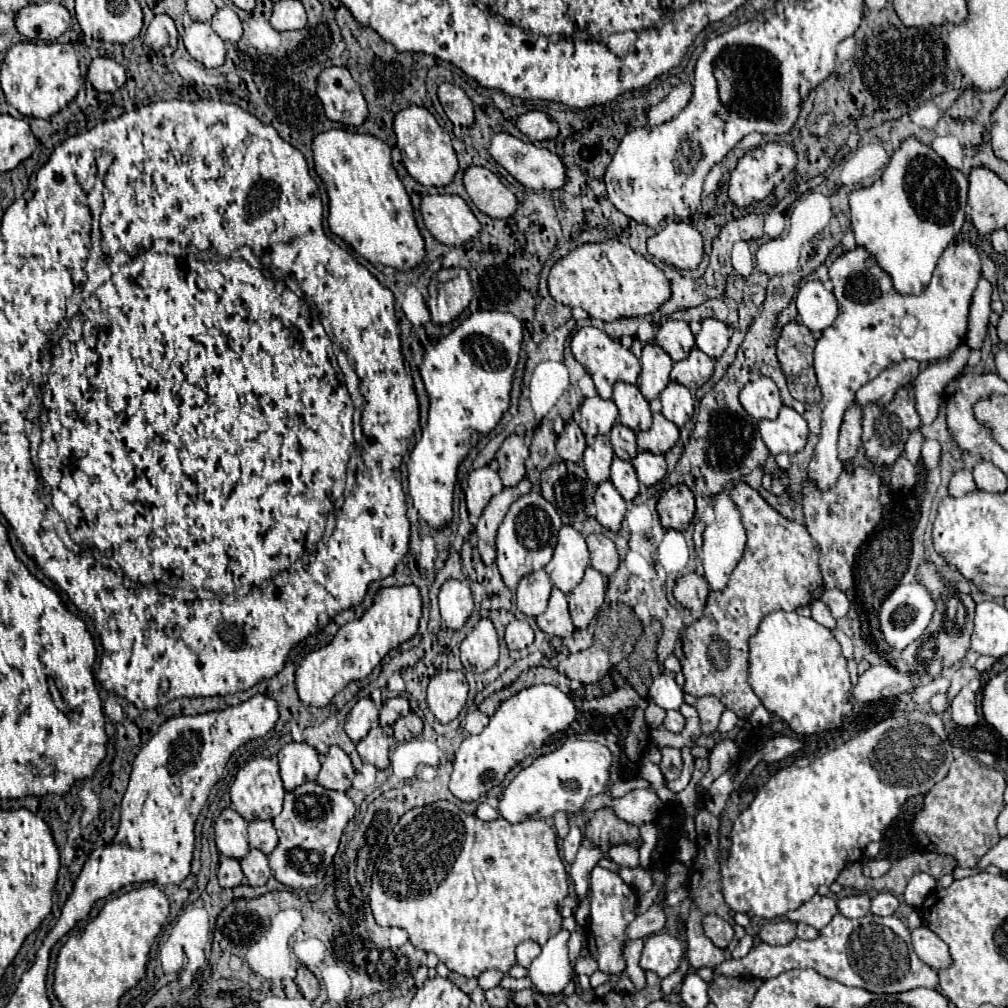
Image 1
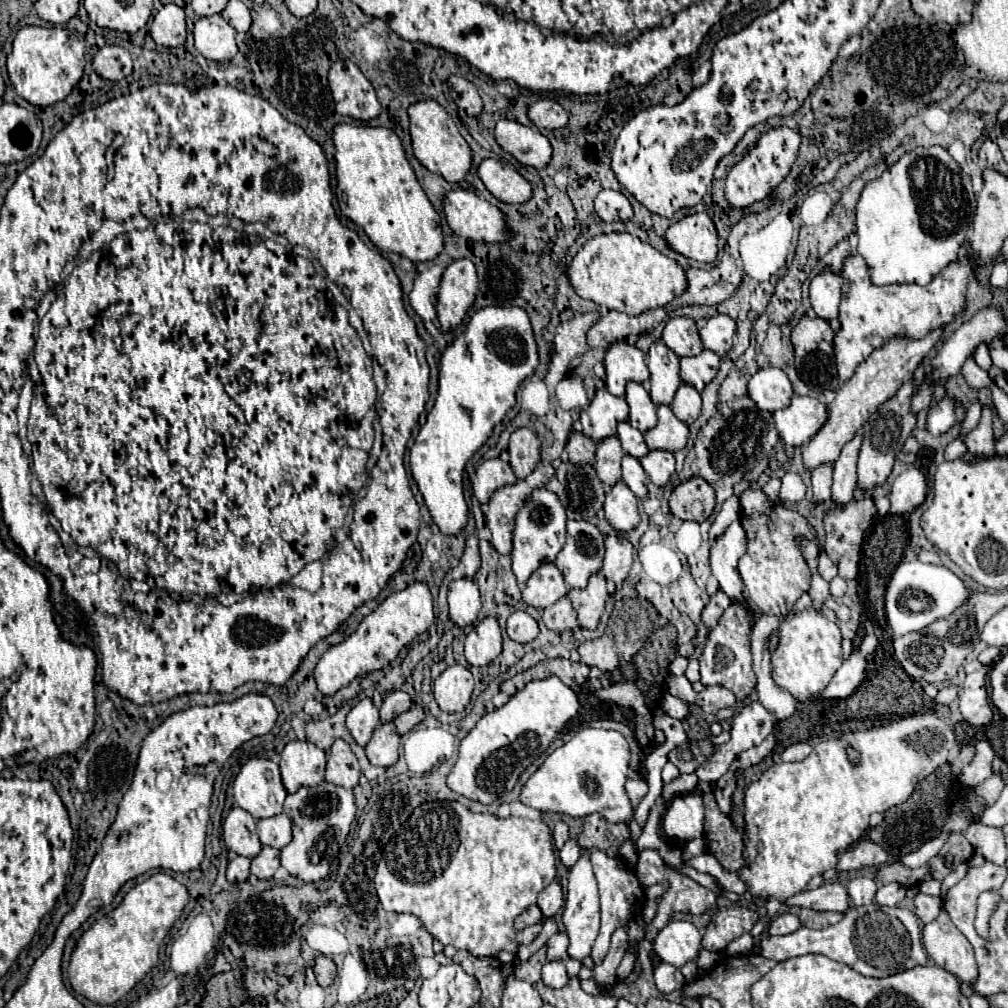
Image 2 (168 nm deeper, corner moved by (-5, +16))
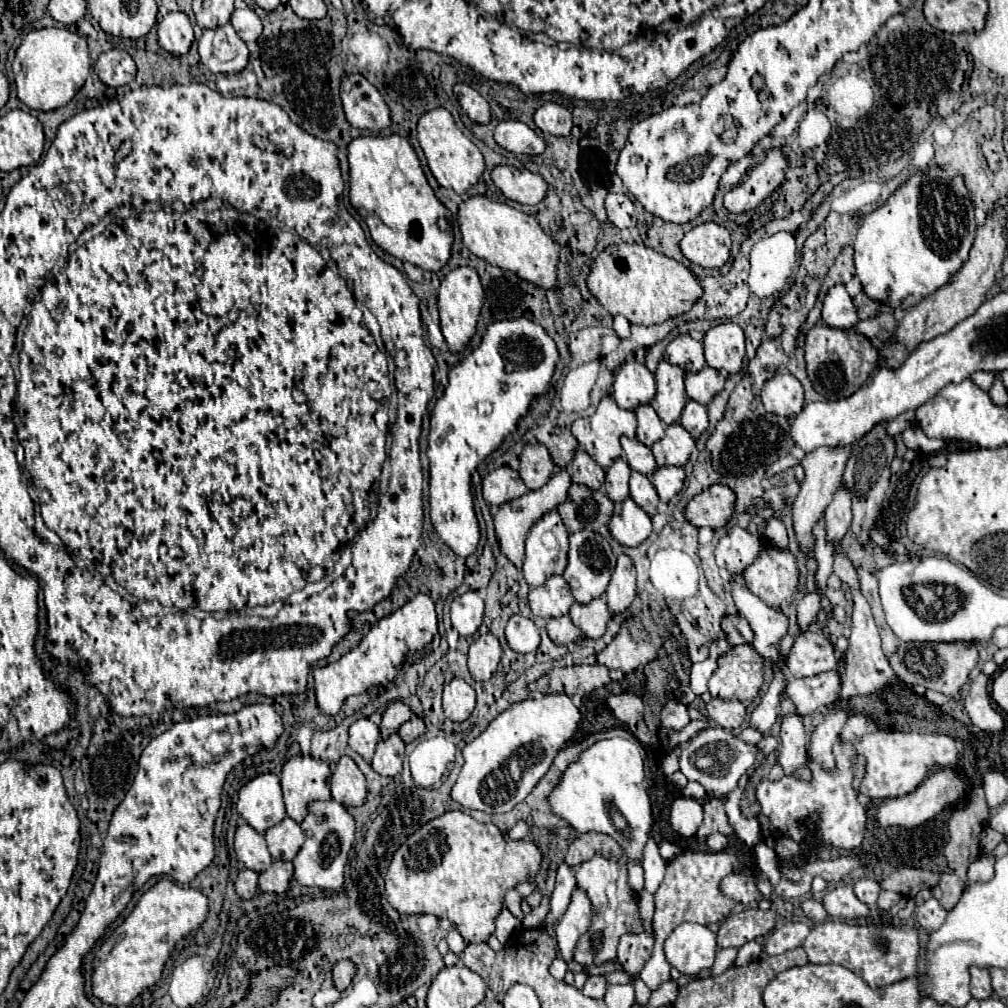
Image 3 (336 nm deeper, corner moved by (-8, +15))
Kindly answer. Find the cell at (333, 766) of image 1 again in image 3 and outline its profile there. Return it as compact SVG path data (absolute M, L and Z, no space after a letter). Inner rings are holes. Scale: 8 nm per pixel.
M341 757L333 765L333 775L331 775L331 795L335 801L353 807L353 805L363 805L367 787L365 787L365 775L357 767L357 763L351 757Z

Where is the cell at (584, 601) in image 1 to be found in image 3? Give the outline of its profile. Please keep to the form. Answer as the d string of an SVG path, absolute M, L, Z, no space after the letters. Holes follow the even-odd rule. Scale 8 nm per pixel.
M597 597L585 605L573 603L569 611L573 623L591 639L597 639L605 633L605 625L611 619L611 613L607 609L607 601L603 597Z

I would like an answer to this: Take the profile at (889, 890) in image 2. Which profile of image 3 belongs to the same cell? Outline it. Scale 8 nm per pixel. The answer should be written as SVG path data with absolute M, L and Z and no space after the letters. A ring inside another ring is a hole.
M881 891L879 899L877 899L877 905L881 909L895 909L895 905L899 903L899 899L901 899L901 895L895 893L895 891Z

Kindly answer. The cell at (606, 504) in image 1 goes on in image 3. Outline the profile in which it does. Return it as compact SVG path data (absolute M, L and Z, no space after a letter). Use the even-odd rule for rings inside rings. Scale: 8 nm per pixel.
M627 497L615 505L615 513L609 521L609 531L621 545L635 547L651 535L651 519L631 497Z

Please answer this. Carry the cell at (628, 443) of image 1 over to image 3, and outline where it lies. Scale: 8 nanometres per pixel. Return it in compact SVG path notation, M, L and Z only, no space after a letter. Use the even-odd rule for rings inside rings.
M621 437L621 447L625 451L625 457L627 457L631 469L637 469L639 473L649 475L657 467L651 449L647 445L643 445L641 441L629 439L629 437Z

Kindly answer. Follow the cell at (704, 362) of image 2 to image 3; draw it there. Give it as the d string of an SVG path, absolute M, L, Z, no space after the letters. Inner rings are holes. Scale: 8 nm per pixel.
M709 365L703 367L699 373L687 373L685 377L687 395L701 405L707 405L723 389L723 383L725 383L725 373Z

